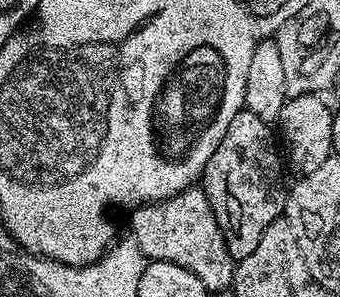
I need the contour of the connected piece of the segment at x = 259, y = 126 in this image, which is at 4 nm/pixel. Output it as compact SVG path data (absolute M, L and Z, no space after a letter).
M247 110L235 114L235 118L231 118L231 126L227 126L227 134L223 134L223 142L219 142L215 154L211 154L205 171L201 173L200 187L207 194L207 202L211 202L211 210L215 210L215 222L219 222L223 242L227 244L227 250L234 261L247 258L247 254L253 253L255 246L259 246L259 238L263 238L263 230L267 230L271 222L282 219L285 211L287 183L281 177L283 156L278 145L277 148L273 145L273 136L275 140L270 121L259 118L259 114L251 114Z

